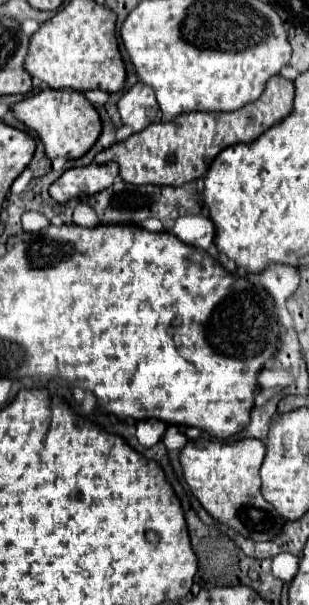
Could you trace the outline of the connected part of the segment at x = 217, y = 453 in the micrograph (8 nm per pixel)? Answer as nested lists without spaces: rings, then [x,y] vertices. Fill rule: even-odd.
[[[242,439],[236,443],[192,441],[180,453],[186,483],[200,505],[220,523],[226,523],[240,535],[254,541],[270,541],[280,535],[284,517],[260,493],[260,465],[266,455],[266,445],[258,439]]]

